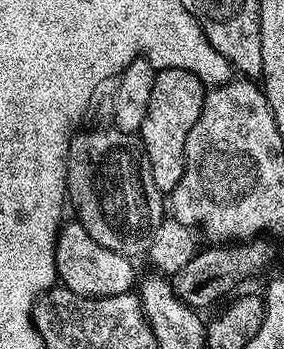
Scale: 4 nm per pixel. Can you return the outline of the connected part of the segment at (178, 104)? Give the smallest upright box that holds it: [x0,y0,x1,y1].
[140,68,207,194]

